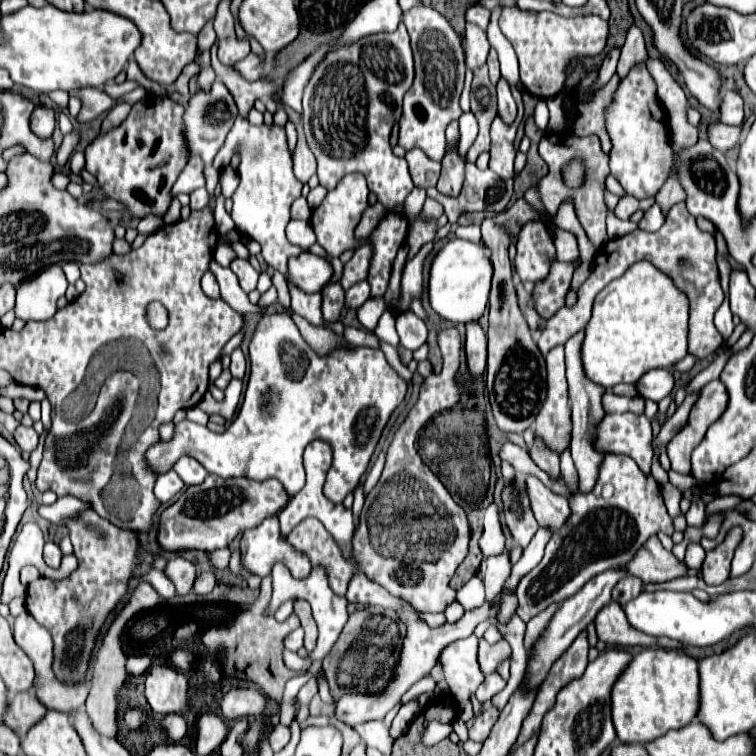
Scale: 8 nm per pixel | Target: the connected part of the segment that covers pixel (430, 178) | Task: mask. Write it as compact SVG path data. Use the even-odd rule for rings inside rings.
M422 149L408 151L406 161L410 165L410 175L416 187L422 189L436 187L440 175L440 162L430 159Z

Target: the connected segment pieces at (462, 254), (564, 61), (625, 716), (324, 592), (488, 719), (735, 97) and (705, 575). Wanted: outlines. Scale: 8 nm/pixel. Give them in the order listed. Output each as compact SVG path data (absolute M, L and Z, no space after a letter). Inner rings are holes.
M452 239L440 249L440 253L432 261L428 281L430 305L440 317L452 323L466 323L472 319L480 319L488 303L490 281L492 281L492 263L490 257L484 253L484 249L472 241Z
M506 7L500 13L500 29L518 55L522 85L530 95L544 101L556 97L564 89L572 63L600 55L608 41L608 21L596 15L560 17L556 13L532 13Z
M644 649L612 689L612 719L622 743L650 743L670 729L686 727L698 713L698 659L676 649Z
M276 565L272 569L272 579L274 579L274 593L272 593L272 601L268 605L268 611L266 611L266 617L272 617L276 613L276 609L286 603L288 599L304 599L312 605L312 615L314 615L314 621L320 629L320 635L318 635L318 643L316 643L316 649L312 653L308 653L308 657L300 657L300 671L308 671L316 661L324 661L324 657L332 651L334 643L338 641L346 621L348 621L348 611L346 611L346 597L340 597L340 595L334 595L334 591L330 591L330 583L328 583L328 575L326 575L326 567L314 567L312 573L306 577L306 579L294 579L292 573L284 567L284 565Z
M490 707L490 709L486 709L480 717L476 717L474 725L472 725L470 731L468 731L470 739L472 739L472 741L484 741L486 735L490 735L490 729L494 727L494 723L498 721L498 715L500 715L500 709Z
M726 91L720 107L720 121L728 125L742 125L744 121L744 99L736 91Z
M734 527L729 531L724 543L720 543L716 549L706 553L706 559L702 565L702 579L706 581L706 585L722 585L730 577L730 563L742 533L740 527ZM731 533L736 533L738 536L730 536Z

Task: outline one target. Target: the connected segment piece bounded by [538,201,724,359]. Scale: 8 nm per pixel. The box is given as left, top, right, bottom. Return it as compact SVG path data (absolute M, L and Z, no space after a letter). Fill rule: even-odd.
M684 201L676 203L670 209L668 219L666 219L666 223L662 225L660 231L648 233L648 231L636 229L636 231L632 231L624 237L618 237L618 239L604 243L598 249L592 275L580 285L578 303L574 307L560 309L552 319L546 321L542 337L538 339L540 351L546 355L546 351L550 351L557 345L564 345L576 331L580 331L590 321L590 311L592 311L596 295L612 279L622 277L626 273L626 269L640 259L652 261L656 267L666 271L666 275L670 275L674 279L674 283L688 295L688 301L690 301L690 335L688 335L690 343L688 343L688 351L692 355L696 355L698 359L712 355L716 351L716 347L722 343L722 335L714 327L712 319L714 319L716 309L724 301L724 291L720 287L718 267L716 267L716 241L714 241L714 235L698 229L696 217L690 215L690 211L686 211Z

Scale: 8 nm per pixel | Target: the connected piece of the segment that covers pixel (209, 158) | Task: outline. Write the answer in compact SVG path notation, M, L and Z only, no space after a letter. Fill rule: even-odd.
M214 81L212 83L212 89L210 91L202 91L198 89L186 109L184 109L184 115L182 115L182 131L184 131L184 139L186 139L186 149L190 153L190 157L200 157L204 161L204 165L210 165L216 157L216 153L220 151L220 147L224 145L224 139L234 123L234 117L236 117L236 103L230 95L230 91L220 83L220 81Z

